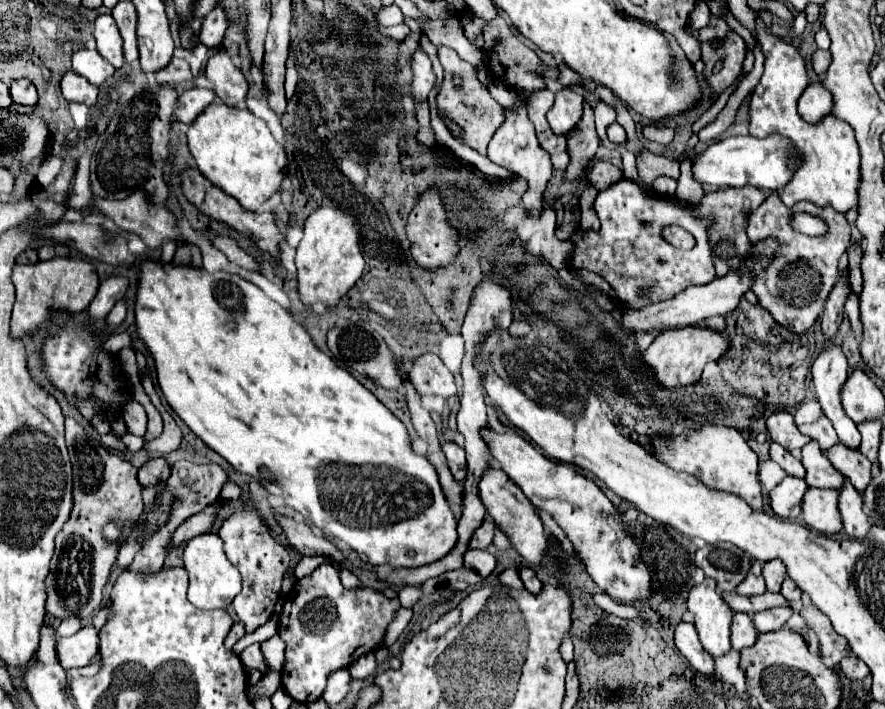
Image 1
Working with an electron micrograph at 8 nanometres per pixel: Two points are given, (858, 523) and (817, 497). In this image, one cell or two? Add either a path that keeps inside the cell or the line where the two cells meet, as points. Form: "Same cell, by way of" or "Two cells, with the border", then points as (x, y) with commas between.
Two cells, with the border (838, 490), (838, 510), (839, 515), (841, 515), (842, 517), (843, 524), (842, 534)

